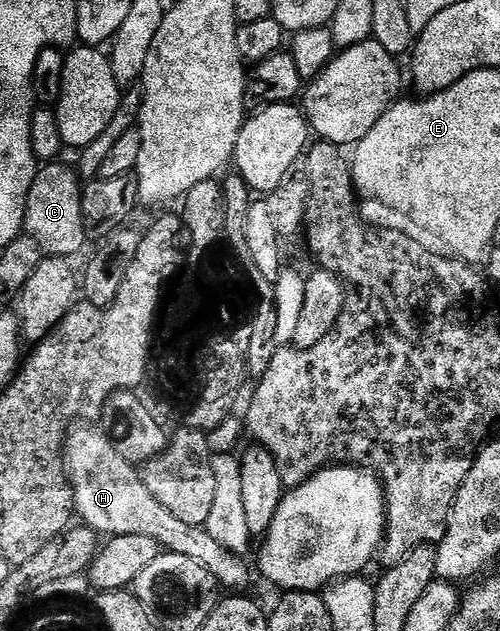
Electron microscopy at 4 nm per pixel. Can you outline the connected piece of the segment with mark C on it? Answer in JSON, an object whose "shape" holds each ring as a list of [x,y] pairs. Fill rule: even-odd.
{"shape":[[[59,160],[43,165],[32,180],[32,188],[26,201],[25,237],[36,240],[43,255],[52,258],[73,259],[88,245],[84,228],[84,208],[82,207],[83,179],[73,165],[65,166]]]}

